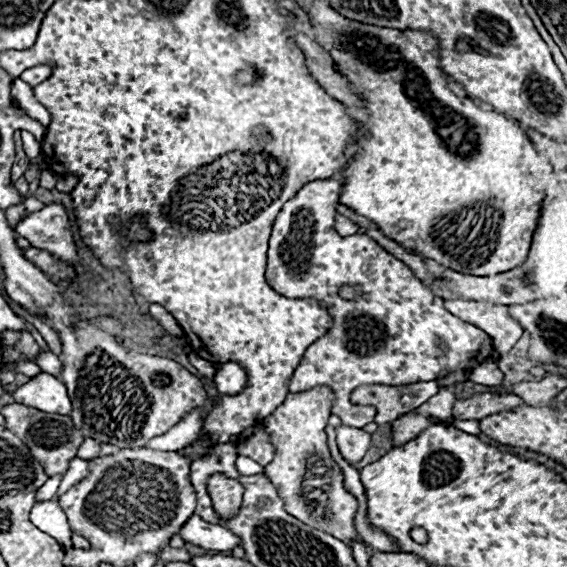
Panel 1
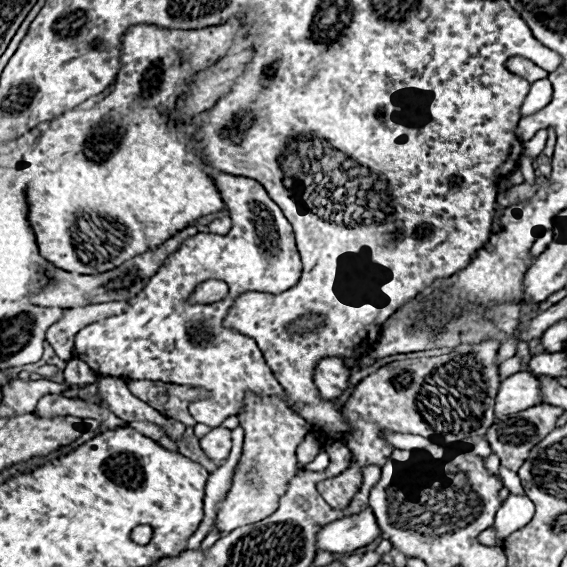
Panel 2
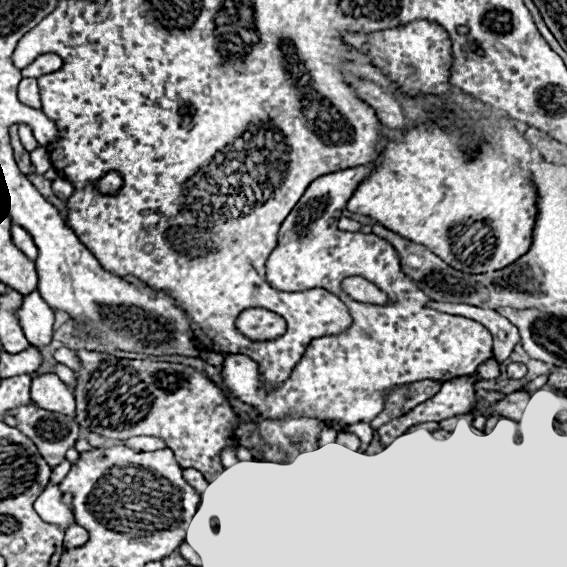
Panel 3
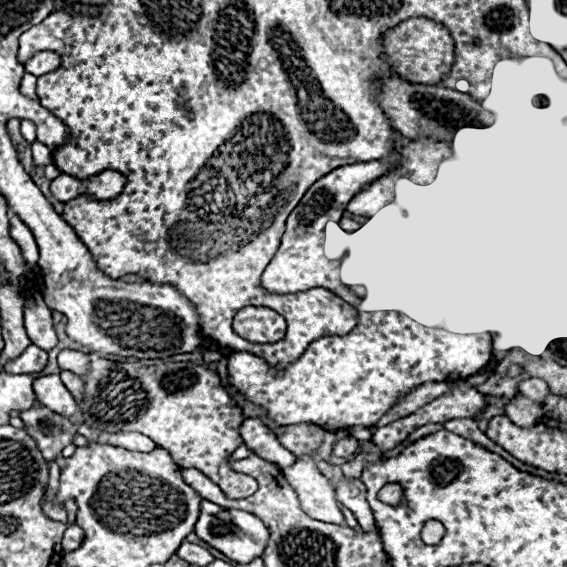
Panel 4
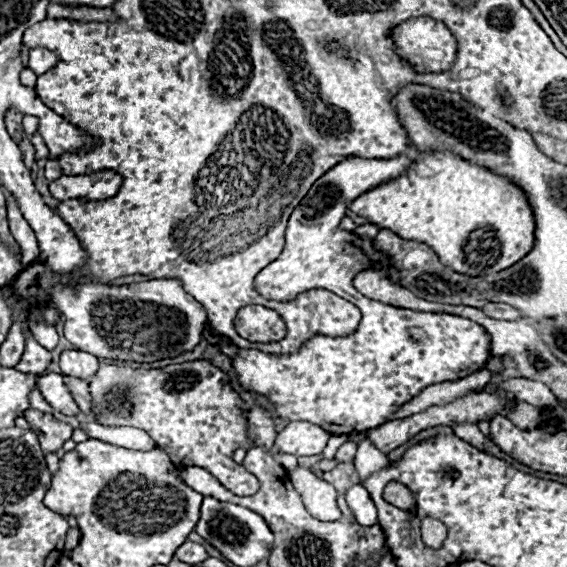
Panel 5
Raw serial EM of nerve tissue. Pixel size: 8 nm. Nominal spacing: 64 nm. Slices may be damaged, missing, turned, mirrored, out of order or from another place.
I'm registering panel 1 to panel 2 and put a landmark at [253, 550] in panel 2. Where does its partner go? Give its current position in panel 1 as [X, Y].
[313, 550]

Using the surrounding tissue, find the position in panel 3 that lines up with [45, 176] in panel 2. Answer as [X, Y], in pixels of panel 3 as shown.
[521, 176]

